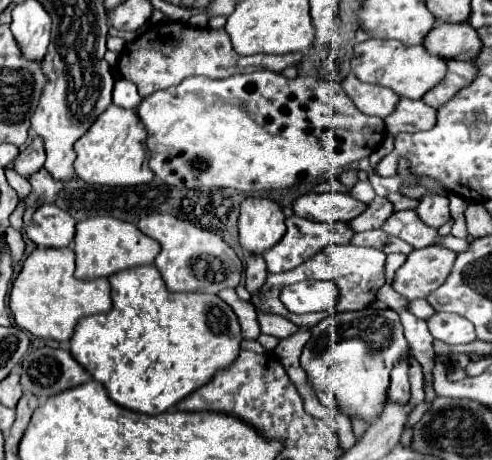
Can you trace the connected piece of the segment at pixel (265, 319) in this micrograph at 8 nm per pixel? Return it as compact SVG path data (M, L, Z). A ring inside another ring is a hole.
M259 314L259 325L262 334L272 335L284 339L288 335L291 324L285 318L279 318L275 314Z

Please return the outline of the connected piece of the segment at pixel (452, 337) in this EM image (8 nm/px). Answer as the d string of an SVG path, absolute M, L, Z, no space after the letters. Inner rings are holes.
M435 312L431 318L427 318L427 326L433 338L447 344L467 344L475 340L475 330L471 322L463 320L459 314Z

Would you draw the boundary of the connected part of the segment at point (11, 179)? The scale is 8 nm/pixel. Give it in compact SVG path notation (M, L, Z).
M5 169L5 175L9 185L13 189L15 189L19 196L25 196L25 194L30 194L31 186L27 179L17 174L14 170Z

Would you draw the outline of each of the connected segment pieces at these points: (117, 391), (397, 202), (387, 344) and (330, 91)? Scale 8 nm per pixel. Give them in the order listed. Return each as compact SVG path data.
M139 266L109 278L113 308L105 314L81 318L71 338L73 358L105 386L109 398L123 408L143 414L159 414L211 382L213 374L231 366L239 356L241 328L235 312L215 294L169 292L155 266Z
M391 192L387 194L387 200L393 204L395 210L407 210L407 208L415 208L419 202L413 198L403 198L399 192Z
M367 306L351 312L335 312L309 328L311 338L303 348L301 366L315 388L331 388L339 400L339 412L361 416L373 424L383 412L385 392L389 388L389 372L403 354L409 352L409 342L403 336L403 326L397 312Z
M259 70L251 74L237 74L225 80L211 80L203 76L195 78L185 78L179 86L169 86L167 90L159 90L139 102L135 108L135 114L139 122L147 130L147 150L149 150L149 168L151 172L163 180L169 186L177 188L235 188L241 192L267 192L267 190L279 190L279 188L289 188L301 182L315 182L317 178L325 178L327 172L343 170L347 164L353 164L361 158L367 158L375 148L383 142L385 138L385 124L377 116L363 114L357 110L357 106L351 102L351 98L345 94L341 84L337 82L327 82L327 80L315 80L307 76L299 76L295 80L287 80L283 74L269 72L269 70Z

